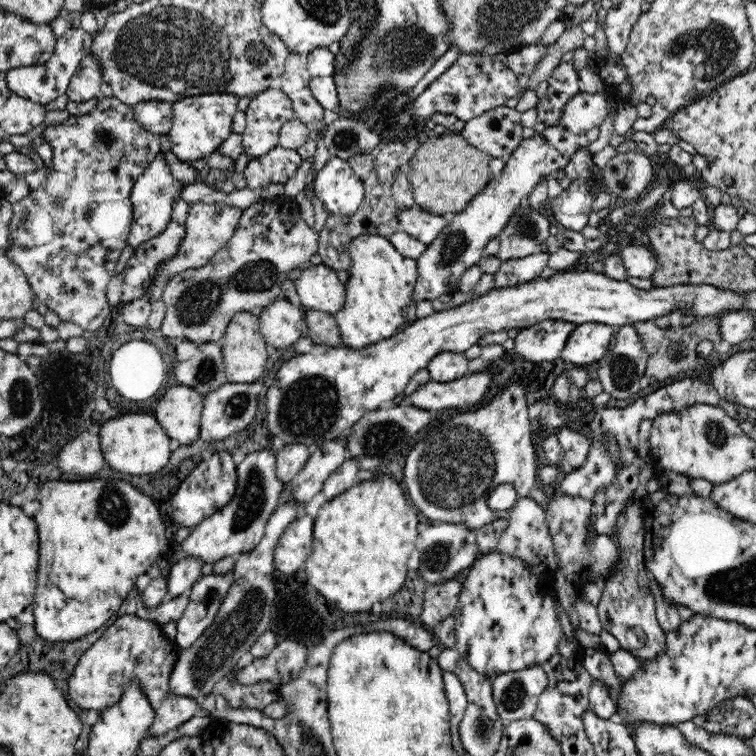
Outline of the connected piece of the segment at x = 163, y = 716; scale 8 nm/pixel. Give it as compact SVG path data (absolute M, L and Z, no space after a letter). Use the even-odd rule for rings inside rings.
M169 694L155 712L150 735L157 737L179 728L184 722L196 717L196 708L198 703L195 698Z

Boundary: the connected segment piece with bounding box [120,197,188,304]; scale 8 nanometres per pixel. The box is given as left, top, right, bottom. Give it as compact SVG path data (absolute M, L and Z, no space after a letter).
M176 198L172 204L172 216L170 216L170 222L166 224L164 231L157 236L152 236L150 240L146 242L140 242L138 246L133 248L133 254L129 258L128 262L124 266L124 269L120 273L122 277L122 295L121 304L144 297L144 290L148 289L148 286L152 286L152 280L154 280L154 274L158 270L160 263L164 260L168 260L180 246L180 242L184 239L186 222L188 214L188 204L184 203L184 199Z

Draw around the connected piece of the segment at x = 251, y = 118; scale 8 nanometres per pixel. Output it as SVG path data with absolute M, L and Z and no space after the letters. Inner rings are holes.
M266 89L256 95L245 110L247 125L242 133L249 158L264 156L279 144L282 125L294 118L292 101L281 90Z

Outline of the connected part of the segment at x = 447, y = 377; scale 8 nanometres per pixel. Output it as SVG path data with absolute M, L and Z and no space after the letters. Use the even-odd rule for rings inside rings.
M443 352L428 363L432 381L450 382L468 374L469 359L462 352Z

